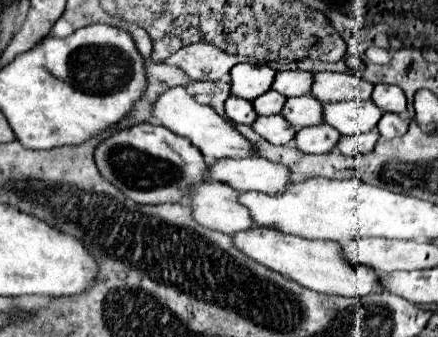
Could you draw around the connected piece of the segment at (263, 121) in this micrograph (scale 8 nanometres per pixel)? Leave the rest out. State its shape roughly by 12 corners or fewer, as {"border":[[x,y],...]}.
{"border":[[281,114],[259,116],[253,130],[271,144],[289,144],[295,130]]}

